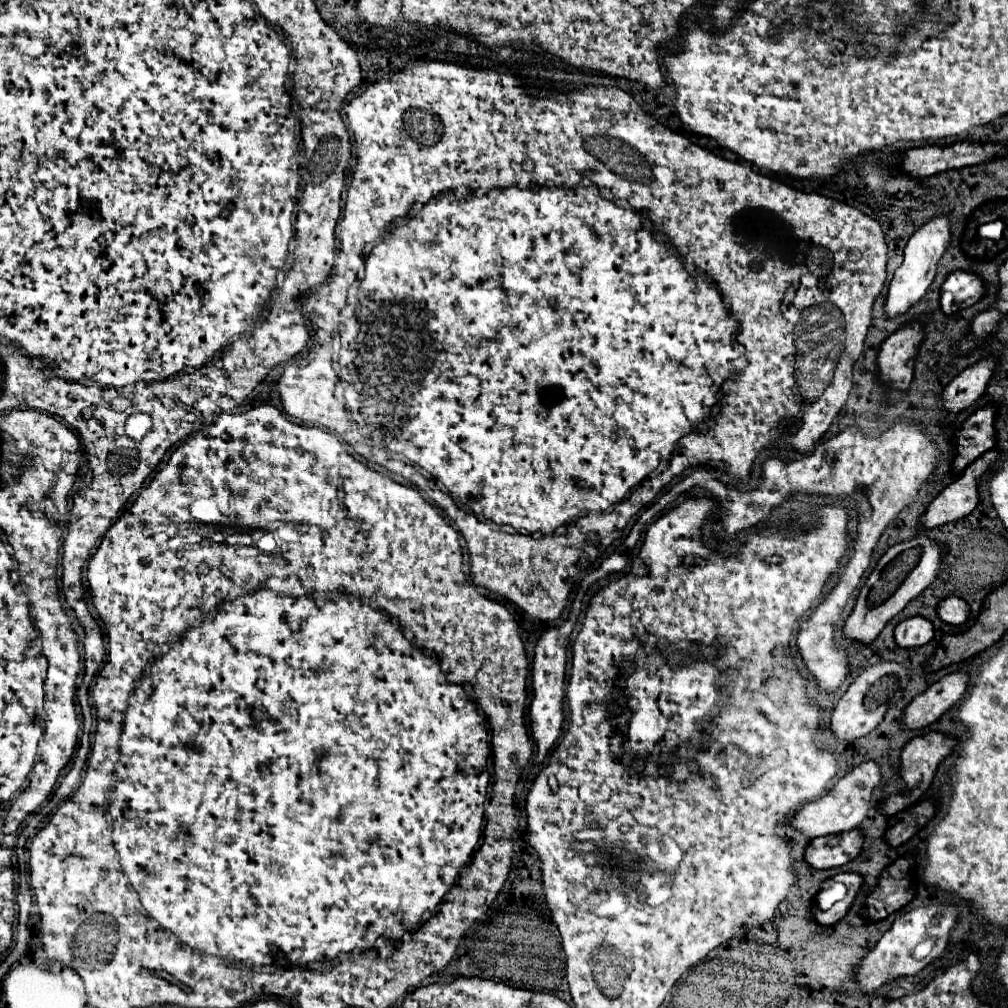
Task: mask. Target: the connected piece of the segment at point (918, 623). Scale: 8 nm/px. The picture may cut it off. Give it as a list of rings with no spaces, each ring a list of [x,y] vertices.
[[[914,615],[896,625],[894,637],[900,647],[920,647],[934,637],[934,625],[926,617]]]

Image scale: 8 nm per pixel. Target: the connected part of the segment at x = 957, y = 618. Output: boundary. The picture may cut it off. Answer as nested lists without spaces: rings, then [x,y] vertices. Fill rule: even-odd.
[[[948,597],[940,601],[938,615],[942,621],[950,625],[962,625],[968,619],[968,603],[960,597]]]

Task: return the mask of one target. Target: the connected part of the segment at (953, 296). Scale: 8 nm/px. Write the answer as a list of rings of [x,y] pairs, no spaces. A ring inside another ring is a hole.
[[[954,271],[948,275],[946,283],[942,285],[940,305],[946,315],[952,315],[958,309],[966,309],[974,305],[984,295],[986,295],[986,285],[984,279],[978,277],[978,273]]]

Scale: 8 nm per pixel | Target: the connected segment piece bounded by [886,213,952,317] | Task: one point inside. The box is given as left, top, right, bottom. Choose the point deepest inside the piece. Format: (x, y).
(930, 241)

